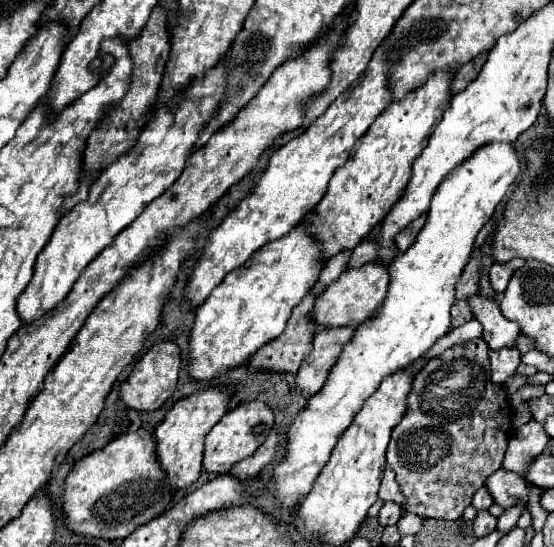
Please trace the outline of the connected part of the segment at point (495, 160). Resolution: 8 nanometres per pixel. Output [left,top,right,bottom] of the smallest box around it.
[273,143,521,507]

